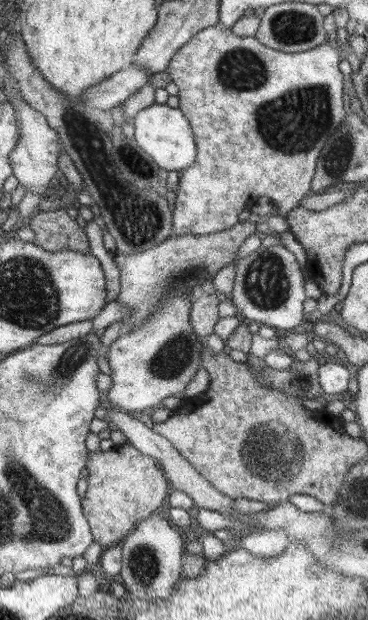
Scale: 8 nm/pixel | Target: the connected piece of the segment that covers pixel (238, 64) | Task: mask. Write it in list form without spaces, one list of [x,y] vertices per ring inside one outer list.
[[[219,21],[211,27],[206,27],[195,34],[180,50],[172,57],[168,63],[165,73],[177,86],[178,108],[188,118],[191,124],[196,142],[196,157],[193,165],[185,170],[178,171],[178,189],[175,204],[172,207],[172,233],[177,235],[209,235],[223,230],[231,229],[237,223],[237,215],[247,209],[247,205],[252,206],[258,198],[267,198],[278,207],[278,214],[284,217],[289,210],[300,205],[300,200],[309,195],[311,191],[311,181],[315,173],[316,161],[320,150],[332,133],[341,125],[346,116],[341,107],[341,73],[337,71],[339,65],[339,49],[330,42],[323,43],[308,51],[300,53],[281,53],[261,45],[254,36],[237,37],[231,33],[230,28],[221,25]]]

